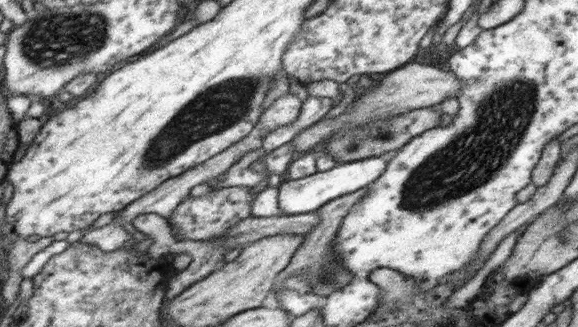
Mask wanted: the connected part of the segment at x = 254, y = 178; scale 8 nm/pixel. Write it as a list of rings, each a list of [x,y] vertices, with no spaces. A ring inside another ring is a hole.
[[[262,148],[254,149],[254,151],[248,151],[246,155],[243,155],[226,173],[223,173],[223,177],[214,177],[214,179],[208,179],[204,184],[210,185],[217,189],[242,186],[253,187],[258,182],[267,178],[267,175],[255,171],[251,171],[249,168],[250,163],[256,161],[258,158],[264,156]],[[236,181],[236,182],[234,182]]]

